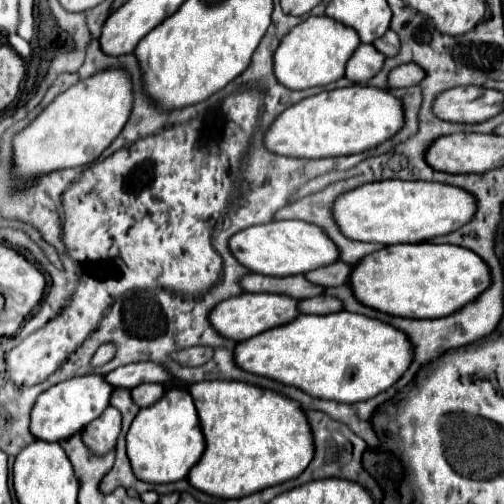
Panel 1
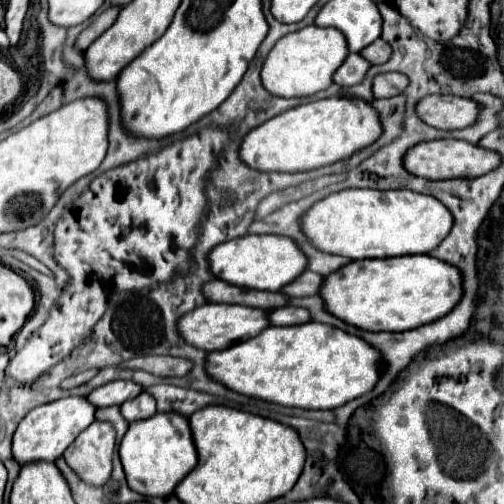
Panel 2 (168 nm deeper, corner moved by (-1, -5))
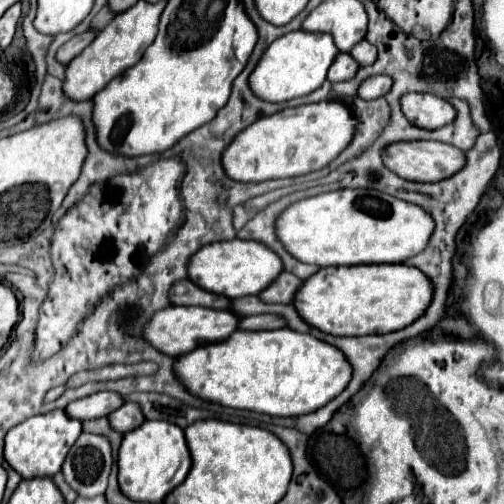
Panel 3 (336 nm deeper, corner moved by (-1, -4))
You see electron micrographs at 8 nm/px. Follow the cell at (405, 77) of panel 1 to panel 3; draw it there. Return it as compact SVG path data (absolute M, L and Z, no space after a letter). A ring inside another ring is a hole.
M374 75L374 77L368 77L360 85L358 95L362 99L378 99L378 97L384 97L392 89L392 85L394 85L392 77L388 77L388 75Z

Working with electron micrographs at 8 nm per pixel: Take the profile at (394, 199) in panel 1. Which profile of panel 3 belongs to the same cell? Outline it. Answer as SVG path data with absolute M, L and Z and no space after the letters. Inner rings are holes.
M338 189L292 203L276 221L284 247L300 261L330 265L404 263L422 253L434 233L434 217L420 205L374 189Z

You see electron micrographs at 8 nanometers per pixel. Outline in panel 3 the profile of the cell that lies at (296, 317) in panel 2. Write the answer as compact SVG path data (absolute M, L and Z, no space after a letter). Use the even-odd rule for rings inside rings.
M252 315L252 317L242 317L240 319L240 329L278 329L278 327L286 327L284 323L286 319L280 315Z

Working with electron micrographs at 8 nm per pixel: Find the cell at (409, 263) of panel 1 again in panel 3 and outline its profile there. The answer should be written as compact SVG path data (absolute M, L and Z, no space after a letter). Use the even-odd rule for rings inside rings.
M404 263L322 267L304 281L294 297L304 321L326 333L338 335L374 335L392 333L412 325L430 307L434 283L418 267ZM298 299L298 303L296 303Z

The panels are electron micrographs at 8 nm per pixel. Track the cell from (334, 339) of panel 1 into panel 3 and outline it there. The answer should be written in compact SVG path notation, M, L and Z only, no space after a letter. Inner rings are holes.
M274 329L274 331L238 331L230 341L222 345L204 345L178 357L178 377L182 383L198 397L236 409L250 409L258 413L278 415L278 417L300 417L320 409L334 397L338 397L352 381L352 365L346 355L310 333L298 333L294 329Z

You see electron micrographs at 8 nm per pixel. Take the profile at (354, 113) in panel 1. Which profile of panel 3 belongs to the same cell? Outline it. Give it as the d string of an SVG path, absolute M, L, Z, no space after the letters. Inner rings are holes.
M320 101L284 109L258 119L246 131L238 133L222 155L222 165L230 179L242 183L306 175L334 161L350 145L350 139L354 139L356 125L354 113L342 101Z

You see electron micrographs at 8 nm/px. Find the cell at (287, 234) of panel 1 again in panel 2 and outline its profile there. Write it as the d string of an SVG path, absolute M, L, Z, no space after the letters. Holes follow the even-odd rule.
M246 234L242 238L234 238L224 244L218 244L210 252L210 272L220 280L230 282L232 286L242 286L248 290L278 292L294 278L298 278L304 272L304 268L306 268L304 254L286 236Z

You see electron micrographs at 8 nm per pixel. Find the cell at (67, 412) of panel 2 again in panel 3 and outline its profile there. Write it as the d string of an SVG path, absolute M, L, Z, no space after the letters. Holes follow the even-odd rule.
M54 409L42 415L34 415L6 433L4 459L8 465L22 475L22 479L32 477L52 477L60 471L68 449L74 445L78 435L82 433L82 421L66 415L64 409Z

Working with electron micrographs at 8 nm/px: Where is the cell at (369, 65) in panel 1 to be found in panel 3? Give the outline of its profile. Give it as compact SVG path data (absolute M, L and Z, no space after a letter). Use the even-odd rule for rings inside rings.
M340 53L334 59L334 65L328 69L328 81L338 83L338 81L350 81L358 73L360 65L350 53Z

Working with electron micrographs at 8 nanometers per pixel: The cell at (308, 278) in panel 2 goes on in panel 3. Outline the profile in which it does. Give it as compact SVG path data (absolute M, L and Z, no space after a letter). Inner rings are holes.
M282 273L270 287L266 287L260 295L264 301L274 301L274 303L290 303L298 289L302 287L302 279L292 275L292 273Z

